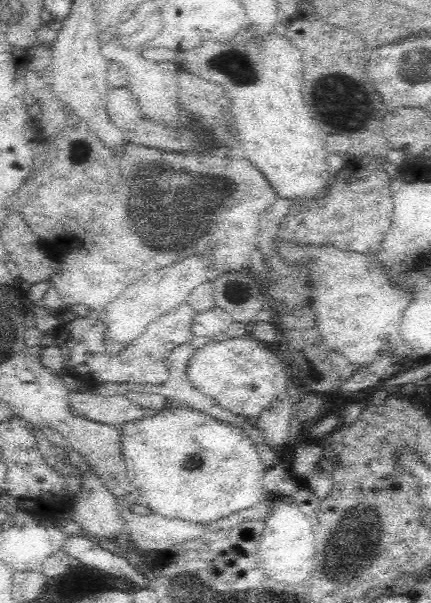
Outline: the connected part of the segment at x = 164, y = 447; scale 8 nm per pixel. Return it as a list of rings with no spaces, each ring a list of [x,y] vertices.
[[[186,406],[164,408],[153,413],[152,417],[122,424],[120,446],[128,479],[140,491],[150,510],[164,518],[207,525],[237,511],[254,507],[264,499],[264,494],[267,494],[264,487],[267,467],[256,450],[256,444],[244,430],[234,425],[226,425]]]

